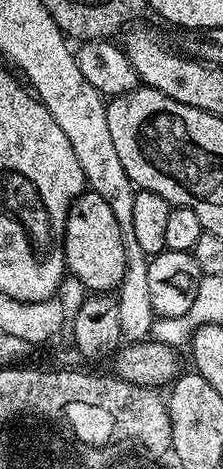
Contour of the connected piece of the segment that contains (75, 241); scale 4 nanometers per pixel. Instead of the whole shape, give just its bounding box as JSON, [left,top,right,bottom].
[65,192,125,292]

